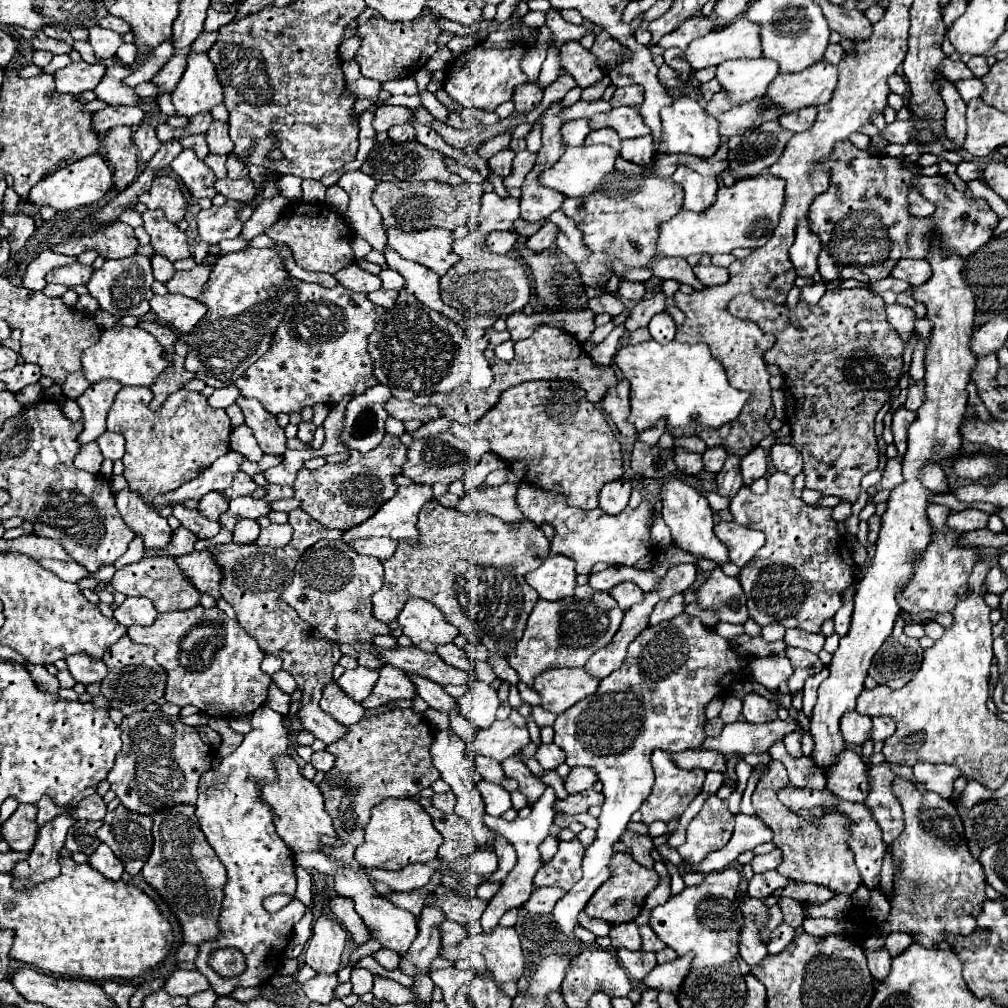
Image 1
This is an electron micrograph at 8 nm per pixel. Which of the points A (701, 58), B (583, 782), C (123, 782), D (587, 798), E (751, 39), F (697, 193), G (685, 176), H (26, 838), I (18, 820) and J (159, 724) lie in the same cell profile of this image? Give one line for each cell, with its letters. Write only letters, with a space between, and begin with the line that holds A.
A E
B
C J
D
F G
H I

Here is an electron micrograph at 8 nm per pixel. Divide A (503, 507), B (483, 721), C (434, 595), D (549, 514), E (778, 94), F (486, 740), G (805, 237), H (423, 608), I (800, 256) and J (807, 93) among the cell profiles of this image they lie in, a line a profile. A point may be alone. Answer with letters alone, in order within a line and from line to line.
A
B
C
D
E J
F
G I
H

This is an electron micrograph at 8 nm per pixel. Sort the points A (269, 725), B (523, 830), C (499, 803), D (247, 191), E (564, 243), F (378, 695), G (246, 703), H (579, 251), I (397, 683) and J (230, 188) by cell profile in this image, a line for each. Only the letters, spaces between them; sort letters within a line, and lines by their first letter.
A
B
C
D J
E H
F I
G

